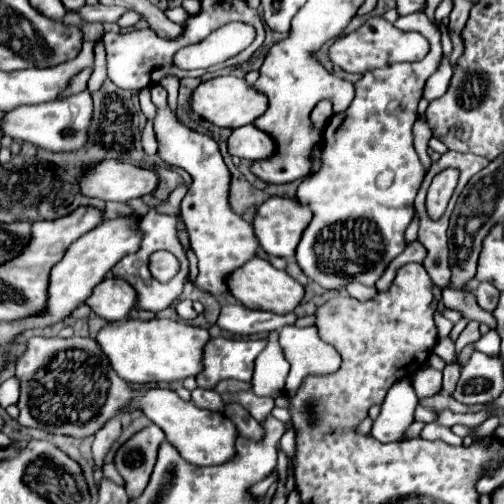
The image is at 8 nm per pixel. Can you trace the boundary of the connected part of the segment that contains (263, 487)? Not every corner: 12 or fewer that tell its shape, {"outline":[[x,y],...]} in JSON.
{"outline":[[266,476],[258,484],[250,486],[250,494],[260,498],[266,494],[270,484],[276,482],[274,476]]}

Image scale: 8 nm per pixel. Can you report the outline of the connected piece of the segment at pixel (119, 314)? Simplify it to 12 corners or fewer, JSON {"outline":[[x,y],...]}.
{"outline":[[122,278],[94,286],[86,304],[108,322],[126,320],[136,290]]}

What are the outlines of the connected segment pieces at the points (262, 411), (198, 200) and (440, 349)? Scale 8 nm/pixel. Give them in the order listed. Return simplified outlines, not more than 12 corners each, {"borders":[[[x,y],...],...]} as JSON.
{"borders":[[[252,390],[224,393],[225,404],[242,404],[258,422],[270,416],[272,398],[260,398]],[[150,86],[164,164],[192,176],[180,216],[198,258],[196,286],[256,256],[252,226],[228,204],[216,140],[194,132]],[[444,338],[436,344],[438,354],[446,364],[456,358],[456,342]]]}

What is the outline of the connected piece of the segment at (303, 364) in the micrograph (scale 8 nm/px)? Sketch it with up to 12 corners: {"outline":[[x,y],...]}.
{"outline":[[284,326],[280,346],[292,366],[294,396],[308,374],[340,368],[340,354],[314,326]]}

